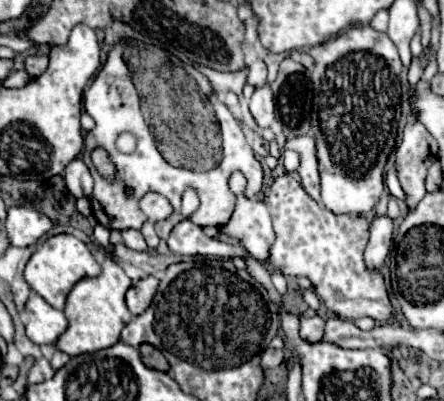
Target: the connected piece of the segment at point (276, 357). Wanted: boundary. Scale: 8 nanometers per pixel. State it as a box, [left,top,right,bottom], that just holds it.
[262,347,284,367]

